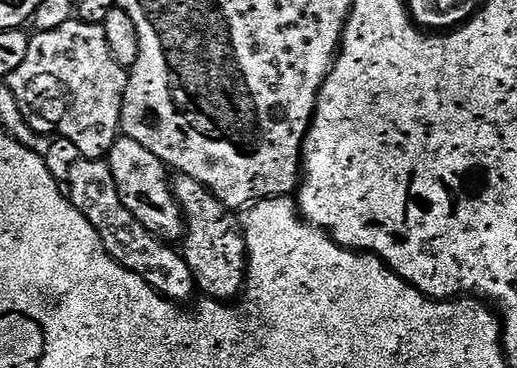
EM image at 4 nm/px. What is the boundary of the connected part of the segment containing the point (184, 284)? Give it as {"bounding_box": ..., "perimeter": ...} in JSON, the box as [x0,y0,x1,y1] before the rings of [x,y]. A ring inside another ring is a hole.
{"bounding_box":[66,160,196,304],"perimeter":[[[77,160],[66,170],[66,178],[70,181],[68,197],[70,203],[96,228],[104,248],[128,272],[136,272],[162,297],[175,304],[186,304],[196,294],[196,277],[192,268],[185,262],[183,255],[173,245],[158,238],[128,208],[124,208],[124,200],[120,200],[120,188],[116,188],[116,176],[112,174],[109,161]]]}

